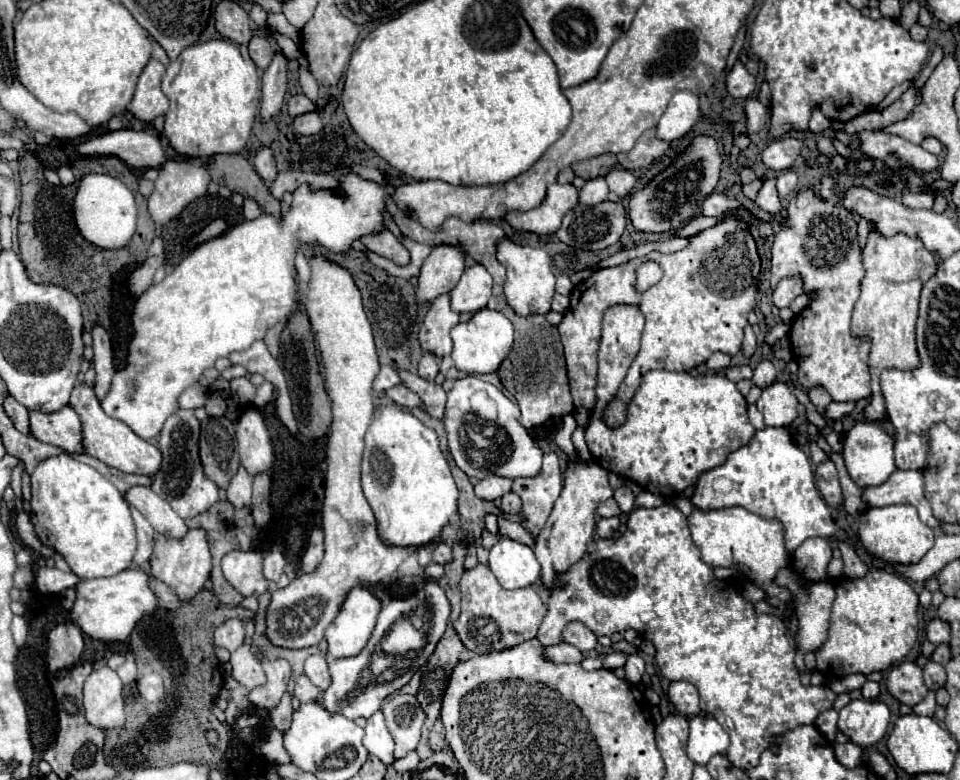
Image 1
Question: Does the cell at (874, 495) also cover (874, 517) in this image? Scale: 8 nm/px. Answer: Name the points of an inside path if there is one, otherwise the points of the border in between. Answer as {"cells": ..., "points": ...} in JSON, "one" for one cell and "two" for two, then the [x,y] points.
{"cells":"two","points":[[868,508],[895,504],[912,504],[917,508],[920,519],[937,531]]}

